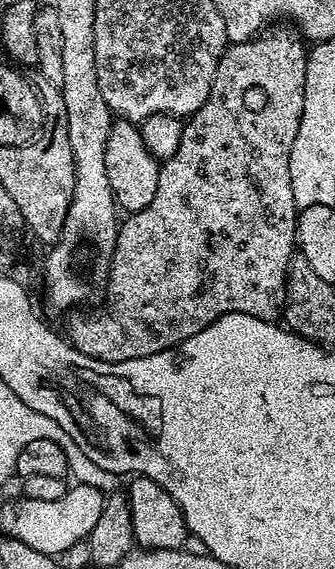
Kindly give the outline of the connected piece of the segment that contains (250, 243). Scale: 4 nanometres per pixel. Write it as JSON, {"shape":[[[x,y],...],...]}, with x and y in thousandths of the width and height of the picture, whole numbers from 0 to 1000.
{"shape":[[[854,42],[809,44],[791,56],[734,74],[678,79],[675,90],[663,93],[657,112],[645,120],[645,134],[633,141],[621,176],[609,176],[603,188],[585,199],[564,202],[561,213],[546,220],[537,260],[525,260],[525,274],[499,278],[481,286],[466,316],[466,344],[454,344],[454,359],[442,359],[442,366],[406,376],[385,378],[352,399],[352,420],[328,466],[328,494],[316,499],[313,513],[319,525],[340,525],[284,552],[233,548],[218,554],[224,559],[209,566],[203,599],[242,622],[260,622],[266,629],[296,629],[301,636],[418,633],[418,626],[466,626],[466,619],[490,619],[561,598],[561,591],[585,591],[585,583],[609,583],[621,569],[657,562],[657,555],[672,552],[737,552],[818,562],[845,550],[854,534],[854,482],[866,476],[866,457],[884,446],[890,417],[893,364],[872,344],[866,276],[872,253],[884,246],[884,232],[896,232],[896,204],[907,197],[907,127],[919,88],[910,79],[904,83],[901,79],[907,74],[893,54]]]}

